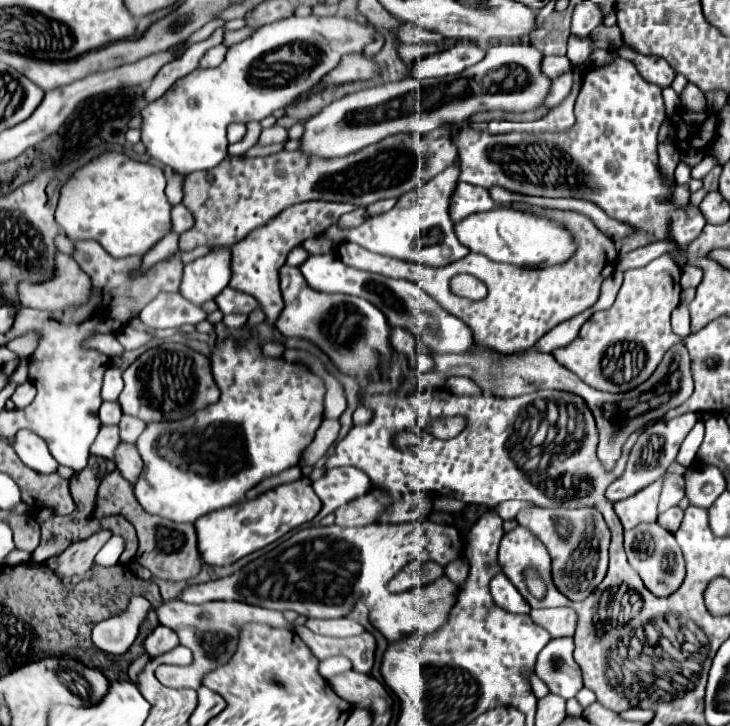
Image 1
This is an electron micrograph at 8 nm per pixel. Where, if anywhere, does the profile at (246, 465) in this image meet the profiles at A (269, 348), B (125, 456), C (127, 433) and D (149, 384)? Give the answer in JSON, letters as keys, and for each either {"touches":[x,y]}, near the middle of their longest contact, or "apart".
{"A":{"touches":[268,357]},"B":{"touches":[142,461]},"C":{"touches":[140,434]},"D":{"touches":[202,408]}}

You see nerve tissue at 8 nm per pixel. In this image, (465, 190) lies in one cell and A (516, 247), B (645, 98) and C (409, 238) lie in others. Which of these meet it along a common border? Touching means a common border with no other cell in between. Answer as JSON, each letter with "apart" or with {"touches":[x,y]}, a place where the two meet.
{"A":{"touches":[474,212]},"B":{"touches":[473,184]},"C":{"touches":[449,203]}}

